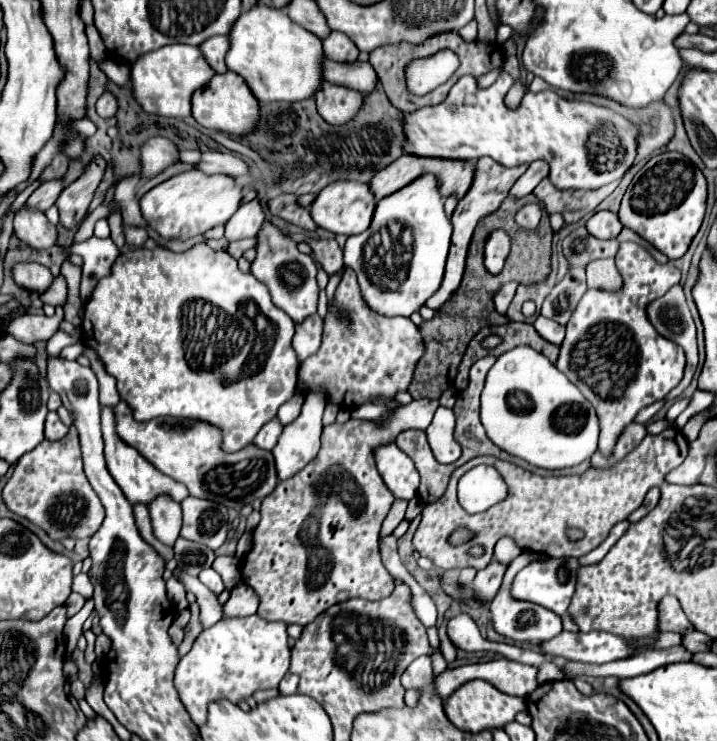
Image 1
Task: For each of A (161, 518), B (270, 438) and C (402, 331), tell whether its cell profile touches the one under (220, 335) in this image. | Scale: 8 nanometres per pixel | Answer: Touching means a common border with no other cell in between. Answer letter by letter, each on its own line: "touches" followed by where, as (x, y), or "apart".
A: apart
B: touches (261, 428)
C: touches (297, 377)

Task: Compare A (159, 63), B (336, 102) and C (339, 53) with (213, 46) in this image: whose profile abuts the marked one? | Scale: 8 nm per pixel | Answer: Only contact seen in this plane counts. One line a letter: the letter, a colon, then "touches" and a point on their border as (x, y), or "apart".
A: touches (205, 61)
B: apart
C: apart

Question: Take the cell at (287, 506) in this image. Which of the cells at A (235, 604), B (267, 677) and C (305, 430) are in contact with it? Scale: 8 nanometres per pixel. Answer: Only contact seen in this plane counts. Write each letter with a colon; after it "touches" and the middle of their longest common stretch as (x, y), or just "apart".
A: touches (256, 594)
B: touches (272, 620)
C: touches (307, 462)

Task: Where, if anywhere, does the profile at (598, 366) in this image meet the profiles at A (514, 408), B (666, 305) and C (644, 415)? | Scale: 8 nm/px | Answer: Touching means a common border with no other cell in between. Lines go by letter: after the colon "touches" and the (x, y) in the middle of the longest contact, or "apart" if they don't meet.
A: touches (586, 400)
B: touches (667, 338)
C: touches (646, 406)

